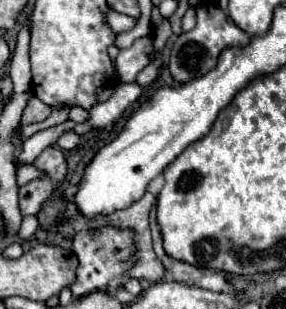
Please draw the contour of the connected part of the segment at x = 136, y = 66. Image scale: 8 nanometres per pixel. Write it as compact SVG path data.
M143 36L133 42L131 48L121 50L117 56L117 74L121 82L135 82L137 74L149 64L153 50L153 36Z

